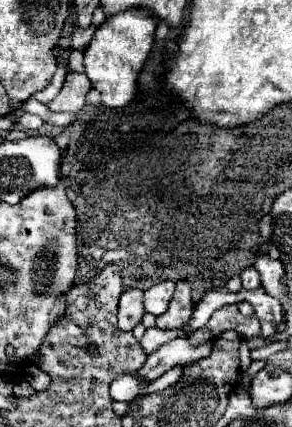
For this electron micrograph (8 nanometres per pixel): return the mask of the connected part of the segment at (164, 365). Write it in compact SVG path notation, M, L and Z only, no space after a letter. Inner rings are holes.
M175 338L169 344L161 346L157 352L149 354L145 364L135 372L135 376L141 380L147 380L147 382L157 380L173 366L185 366L187 362L195 362L195 360L201 360L203 356L209 356L211 344L213 342L193 348L193 346L189 346L187 338Z

